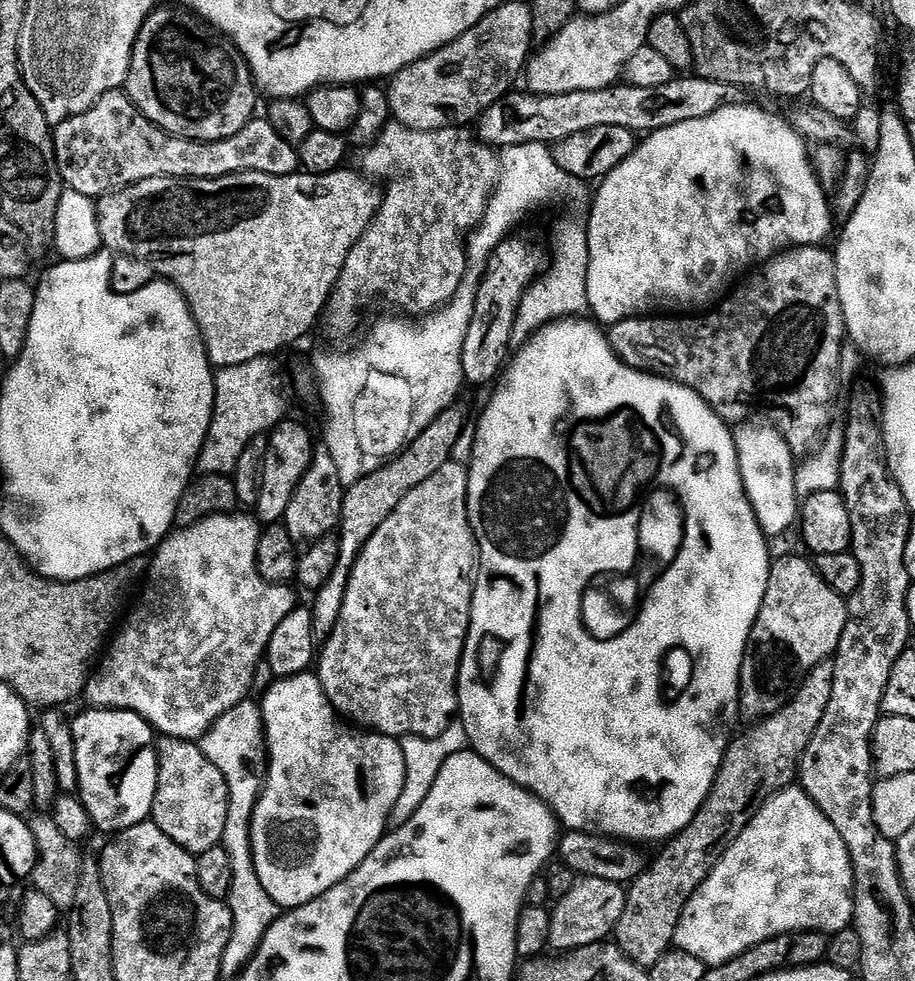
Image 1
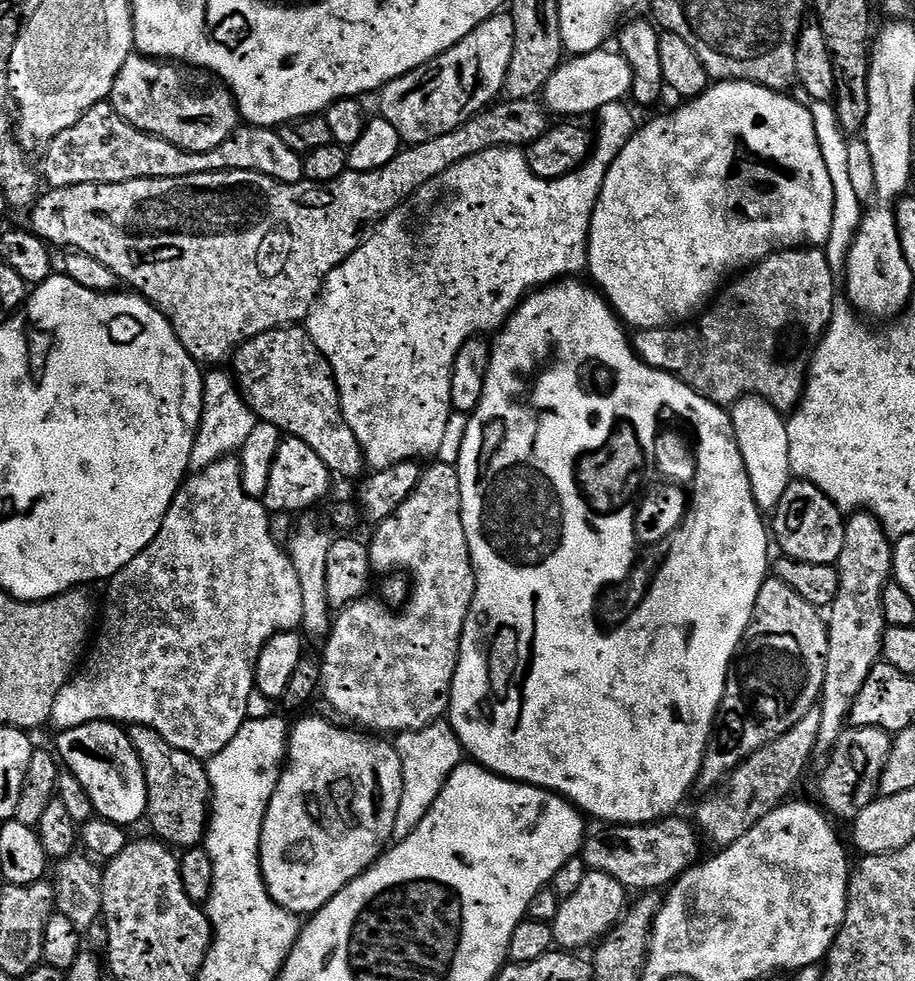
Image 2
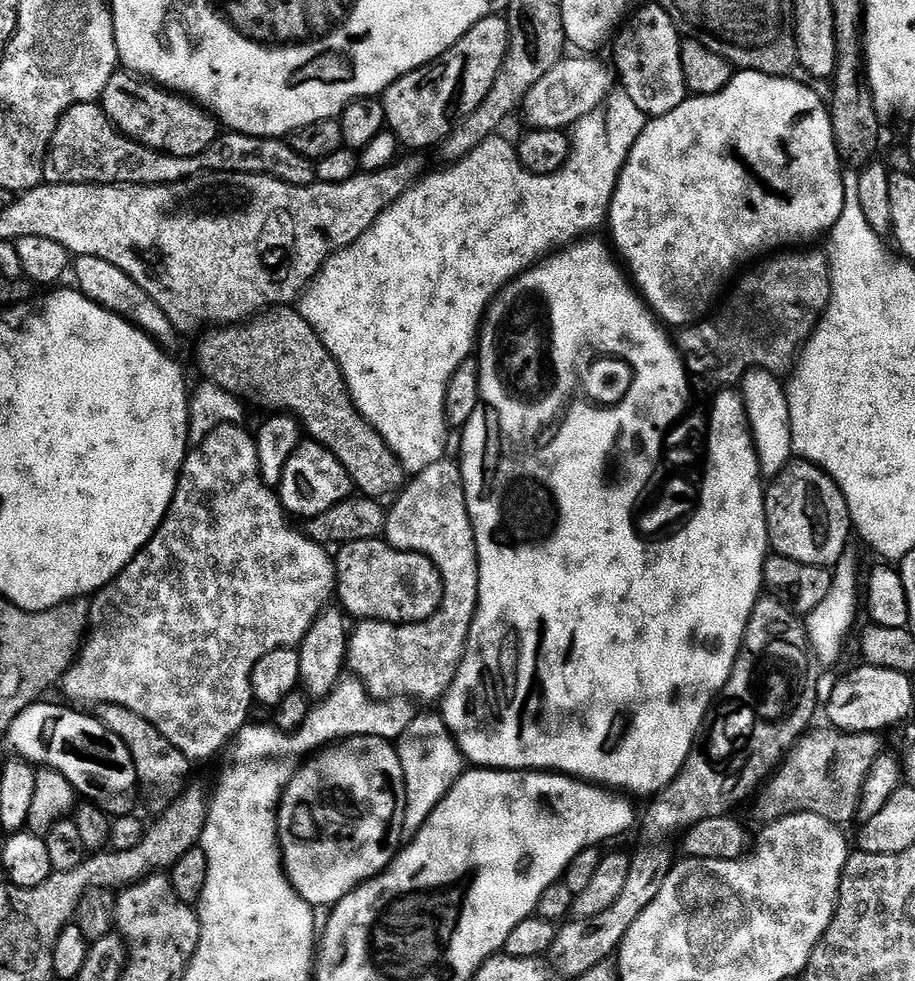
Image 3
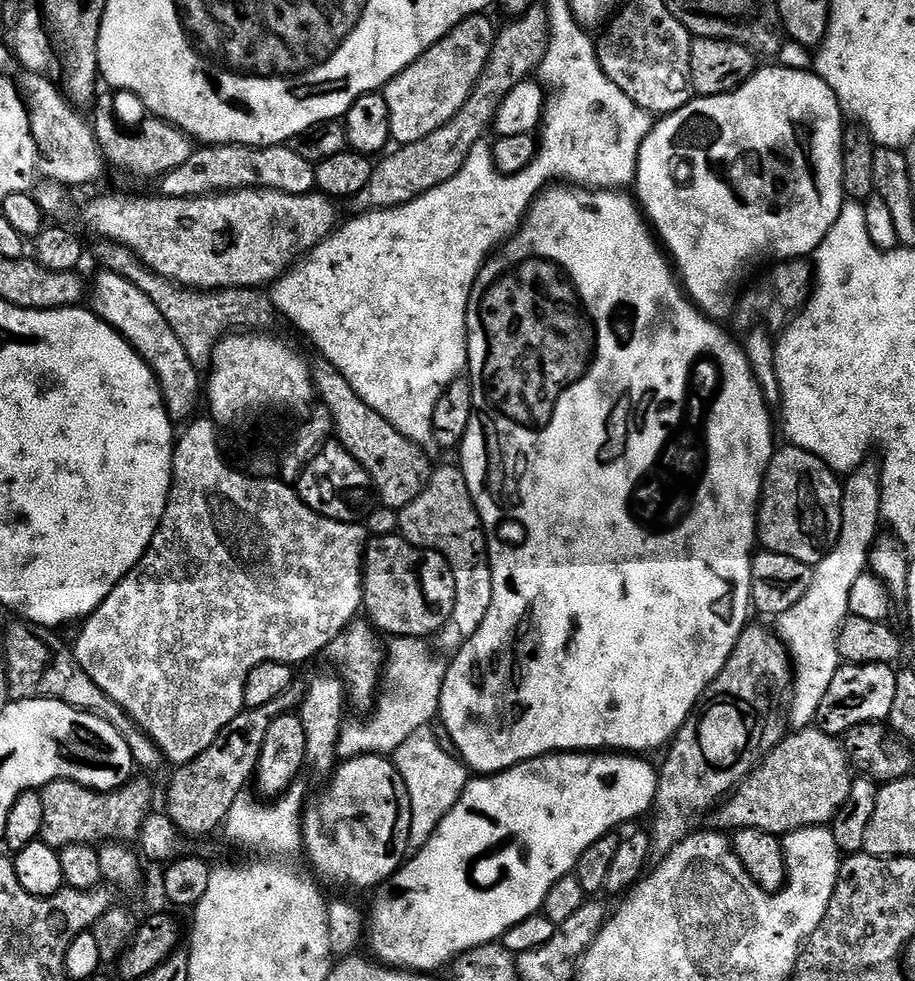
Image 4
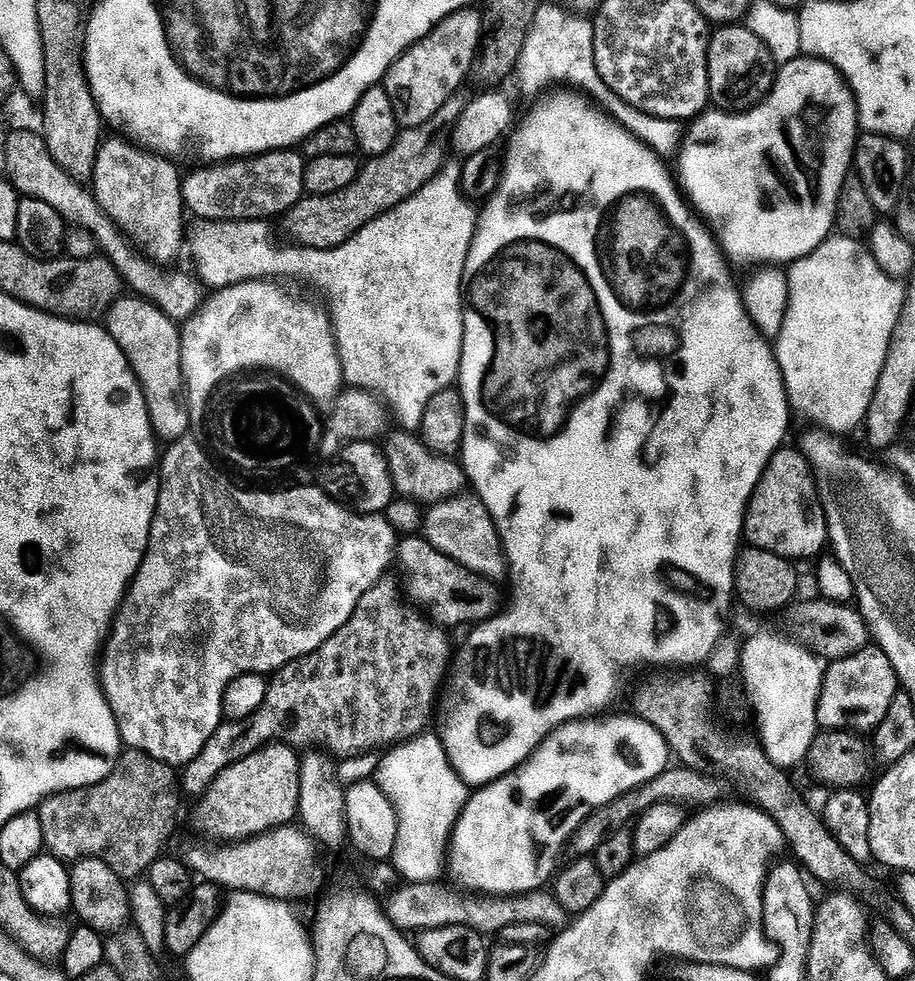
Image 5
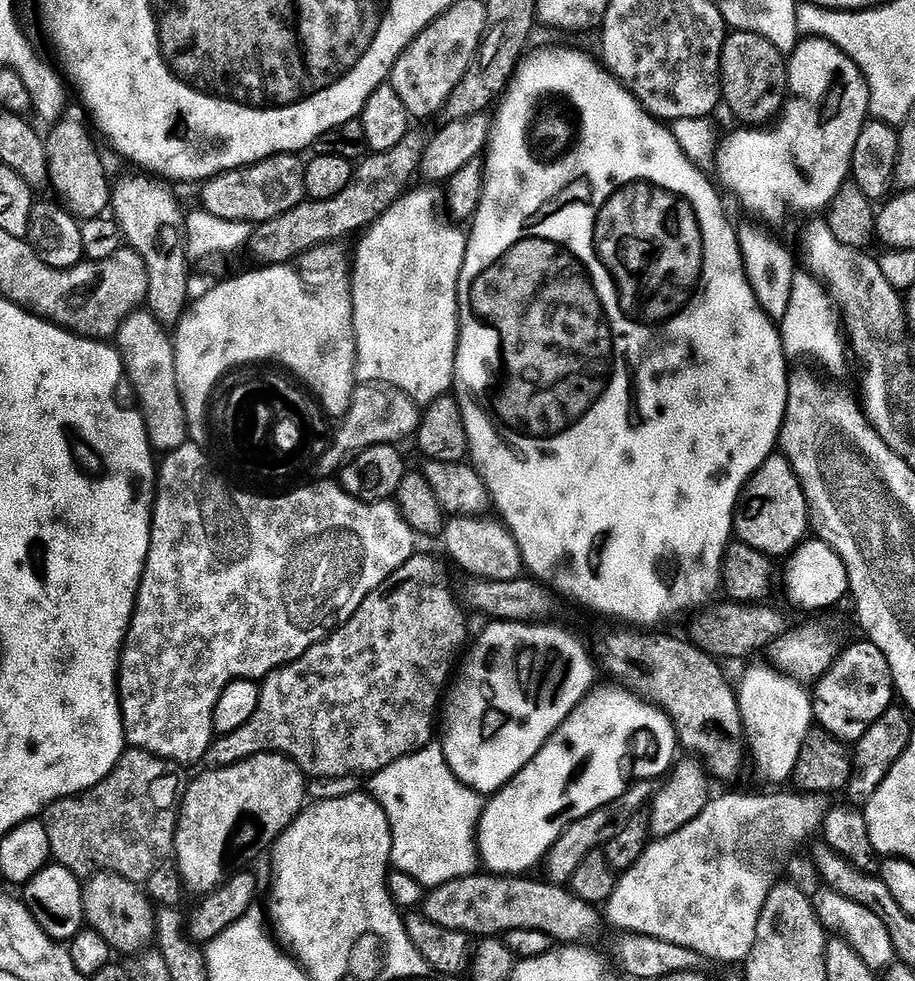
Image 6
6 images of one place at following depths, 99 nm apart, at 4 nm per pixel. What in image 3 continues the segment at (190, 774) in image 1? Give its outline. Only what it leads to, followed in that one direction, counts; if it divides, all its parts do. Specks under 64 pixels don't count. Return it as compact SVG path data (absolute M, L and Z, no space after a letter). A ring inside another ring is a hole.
M101 704L98 708L98 719L130 750L136 763L136 778L138 781L139 795L144 795L144 800L152 808L165 810L177 799L189 783L188 771L194 768L193 761L189 760L182 750L178 750L158 729L146 718L134 714L134 710L126 710L126 706L117 704Z

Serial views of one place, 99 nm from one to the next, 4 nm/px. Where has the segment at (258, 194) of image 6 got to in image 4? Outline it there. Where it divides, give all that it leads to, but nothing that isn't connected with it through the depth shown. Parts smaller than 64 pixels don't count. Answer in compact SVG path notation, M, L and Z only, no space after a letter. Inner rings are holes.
M214 144L193 151L191 158L166 173L159 184L159 195L170 198L212 196L215 192L237 192L243 188L269 188L275 192L306 196L316 188L316 165L306 162L306 158L301 158L291 146L283 144L272 144L268 148Z

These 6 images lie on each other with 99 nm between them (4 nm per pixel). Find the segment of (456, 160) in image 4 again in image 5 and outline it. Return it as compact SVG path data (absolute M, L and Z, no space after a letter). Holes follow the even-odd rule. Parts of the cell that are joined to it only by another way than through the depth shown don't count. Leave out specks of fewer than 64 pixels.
M463 95L451 96L424 124L408 126L397 135L396 141L386 150L386 154L371 157L361 167L358 178L346 186L346 190L338 190L338 194L322 194L321 196L305 195L283 217L284 228L293 236L295 243L301 248L314 250L330 250L346 243L362 226L374 222L382 214L394 210L402 202L406 202L418 190L425 186L444 170L449 163L448 144L453 143L454 129L465 110L466 100Z

